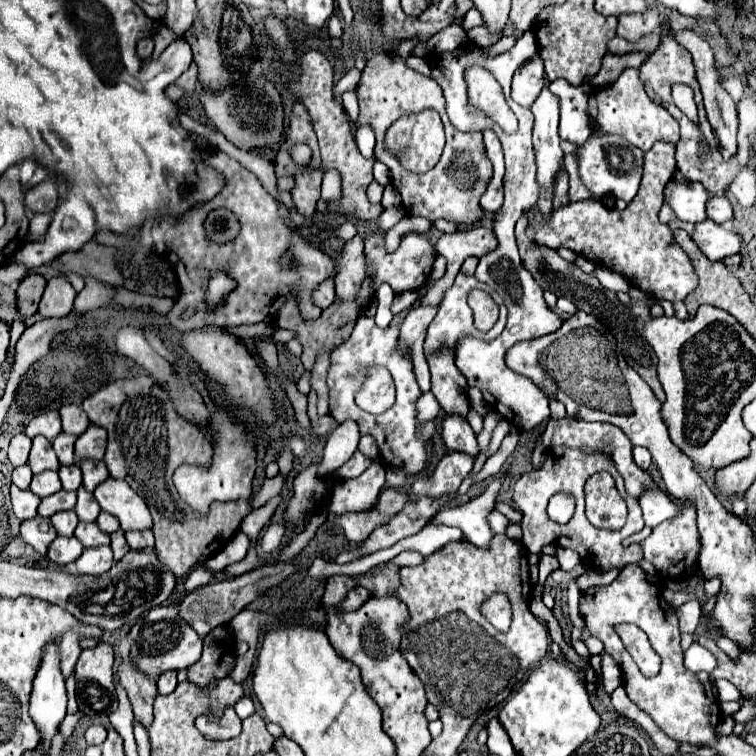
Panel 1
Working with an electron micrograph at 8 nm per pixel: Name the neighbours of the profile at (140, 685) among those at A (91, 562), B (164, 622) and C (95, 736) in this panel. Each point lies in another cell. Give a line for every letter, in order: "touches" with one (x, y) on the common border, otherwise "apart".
A: apart
B: touches (141, 671)
C: apart

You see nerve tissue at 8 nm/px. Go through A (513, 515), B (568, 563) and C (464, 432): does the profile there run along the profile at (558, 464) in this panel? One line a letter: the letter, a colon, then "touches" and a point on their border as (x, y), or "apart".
A: touches (518, 510)
B: touches (572, 550)
C: apart

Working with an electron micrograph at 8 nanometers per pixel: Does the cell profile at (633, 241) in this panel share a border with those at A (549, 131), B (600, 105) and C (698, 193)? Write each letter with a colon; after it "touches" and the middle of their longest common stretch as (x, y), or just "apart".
A: touches (541, 214)
B: touches (660, 140)
C: touches (664, 189)

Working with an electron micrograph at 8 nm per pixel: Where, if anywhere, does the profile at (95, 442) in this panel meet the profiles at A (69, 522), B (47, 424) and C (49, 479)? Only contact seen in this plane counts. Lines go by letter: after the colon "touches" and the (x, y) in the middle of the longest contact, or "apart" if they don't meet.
A: apart
B: apart
C: apart

